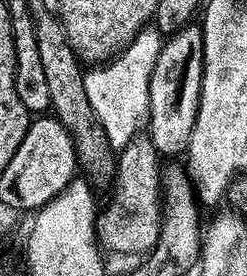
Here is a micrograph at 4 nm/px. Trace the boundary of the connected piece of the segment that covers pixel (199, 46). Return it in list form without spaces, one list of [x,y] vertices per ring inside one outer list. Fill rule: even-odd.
[[[187,26],[181,32],[173,33],[163,43],[156,58],[156,66],[150,79],[150,114],[148,117],[148,135],[156,150],[163,157],[181,157],[196,122],[200,90],[202,89],[202,59],[204,42],[202,30],[198,26]]]

